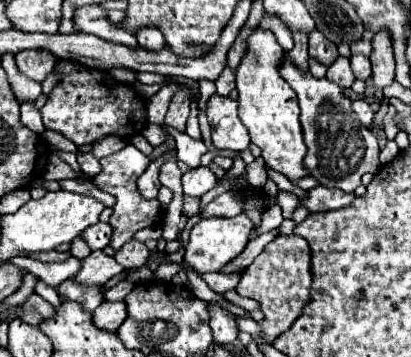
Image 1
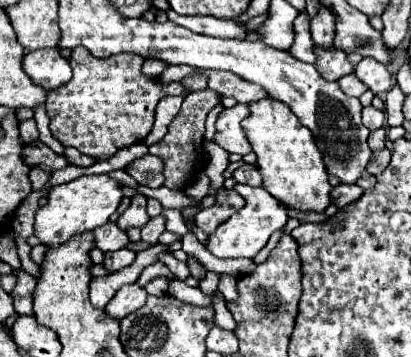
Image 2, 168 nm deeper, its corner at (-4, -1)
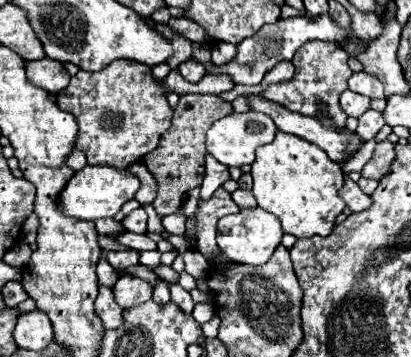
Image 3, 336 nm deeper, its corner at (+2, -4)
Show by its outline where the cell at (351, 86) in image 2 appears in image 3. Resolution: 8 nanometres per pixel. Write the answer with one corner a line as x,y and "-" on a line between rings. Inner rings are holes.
344,91
340,95
340,107
348,117
360,117
364,111
370,109
370,99
364,95
356,95
354,91

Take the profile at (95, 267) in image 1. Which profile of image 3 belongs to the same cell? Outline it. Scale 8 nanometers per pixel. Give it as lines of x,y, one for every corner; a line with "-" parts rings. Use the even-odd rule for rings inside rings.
132,249
108,251
108,255
106,255
108,263
110,263
114,269
124,269
124,267
136,265
136,263
138,263
138,257
140,257
140,253
138,253
138,251
132,251

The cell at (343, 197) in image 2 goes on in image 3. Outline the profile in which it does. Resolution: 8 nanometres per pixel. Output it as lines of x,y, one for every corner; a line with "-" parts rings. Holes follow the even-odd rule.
348,179
348,181
346,181
344,189
340,191
340,197
346,201
348,209
350,209
350,211
354,211
354,213
364,211
364,209
368,209
368,207
372,205
372,197
370,197
370,195
366,195
366,193
358,187
358,183
354,183
352,179

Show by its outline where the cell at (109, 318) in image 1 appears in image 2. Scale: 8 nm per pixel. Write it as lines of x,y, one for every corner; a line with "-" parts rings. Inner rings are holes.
126,284
126,286
122,286
118,292
116,292
116,296
108,302
108,306
104,308
104,312
110,316
110,318
114,318
114,320
122,320
124,316
128,316
128,314
132,314
132,312
136,312
138,308
142,308
144,306
144,302
146,302
146,290
144,288
140,288
140,286
136,286
136,284

